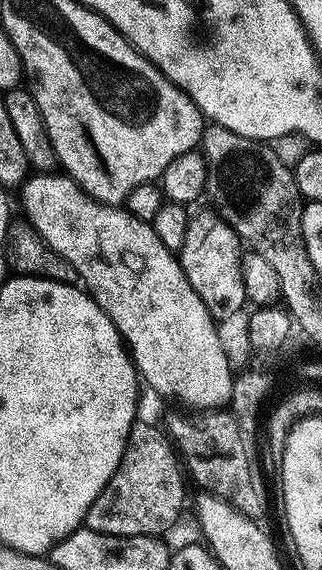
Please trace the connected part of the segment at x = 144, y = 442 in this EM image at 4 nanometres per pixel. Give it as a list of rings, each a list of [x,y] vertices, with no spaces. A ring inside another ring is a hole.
[[[136,421],[127,438],[121,465],[117,465],[109,485],[93,501],[85,525],[97,533],[110,535],[162,536],[183,511],[183,479],[184,468],[166,430]]]

